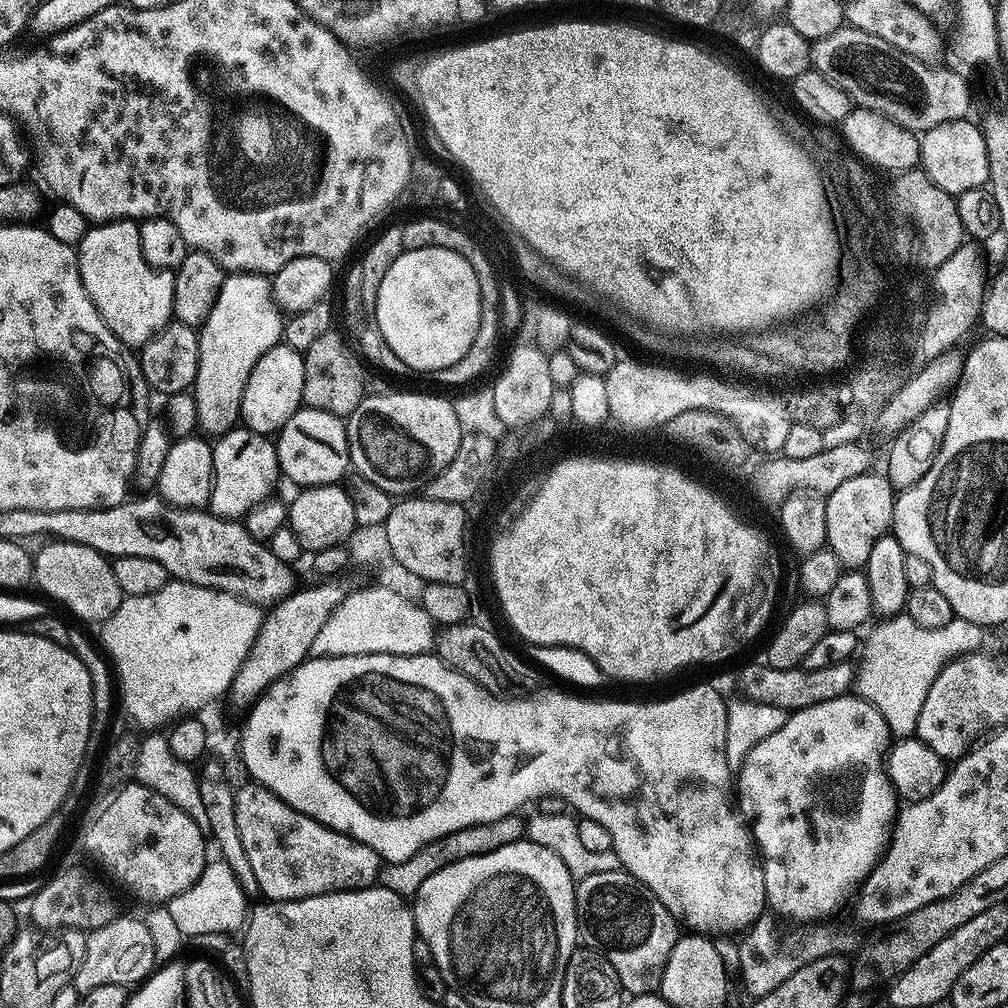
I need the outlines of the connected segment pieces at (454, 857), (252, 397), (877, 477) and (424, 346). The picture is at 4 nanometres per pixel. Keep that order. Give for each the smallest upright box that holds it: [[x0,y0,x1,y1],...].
[[379,814,526,898],[240,342,304,434],[826,472,896,570],[376,248,480,368]]

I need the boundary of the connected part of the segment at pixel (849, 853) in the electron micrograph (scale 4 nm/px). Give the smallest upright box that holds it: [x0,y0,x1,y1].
[734,694,898,922]

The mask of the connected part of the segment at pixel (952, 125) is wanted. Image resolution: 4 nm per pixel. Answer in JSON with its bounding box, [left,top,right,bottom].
[919,119,988,197]

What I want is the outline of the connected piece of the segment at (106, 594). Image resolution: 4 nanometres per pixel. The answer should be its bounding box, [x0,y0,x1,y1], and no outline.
[34,539,122,622]

